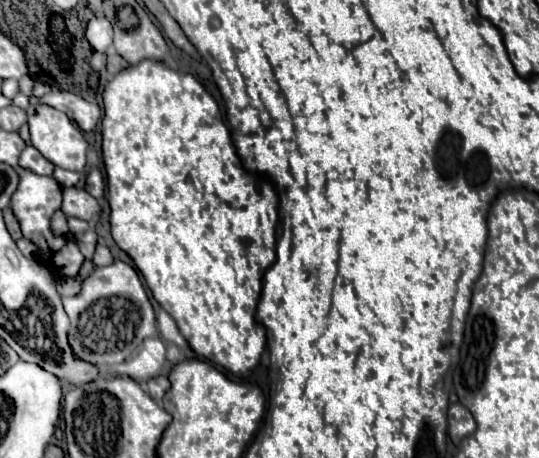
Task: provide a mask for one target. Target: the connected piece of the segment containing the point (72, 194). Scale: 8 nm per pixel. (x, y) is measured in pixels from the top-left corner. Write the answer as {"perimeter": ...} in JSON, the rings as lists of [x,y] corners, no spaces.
{"perimeter":[[[64,188],[62,212],[66,216],[90,222],[94,216],[98,216],[102,212],[102,206],[84,188]]]}

